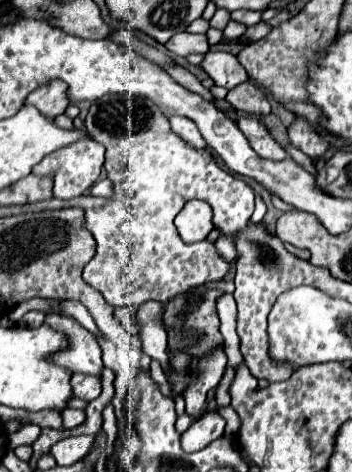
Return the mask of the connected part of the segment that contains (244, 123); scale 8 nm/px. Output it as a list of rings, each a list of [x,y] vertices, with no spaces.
[[[243,116],[237,120],[239,130],[247,136],[251,148],[261,156],[269,160],[283,160],[287,158],[287,152],[275,142],[275,138],[269,134],[269,130],[253,116]]]

